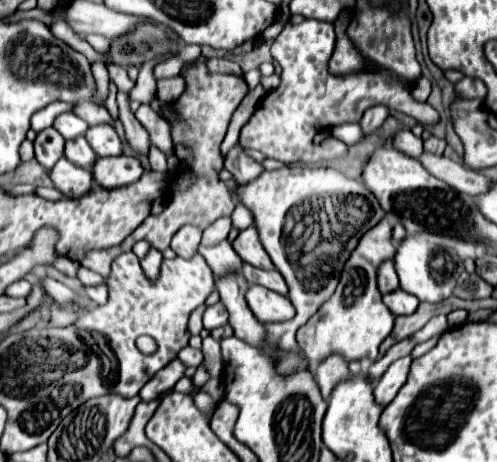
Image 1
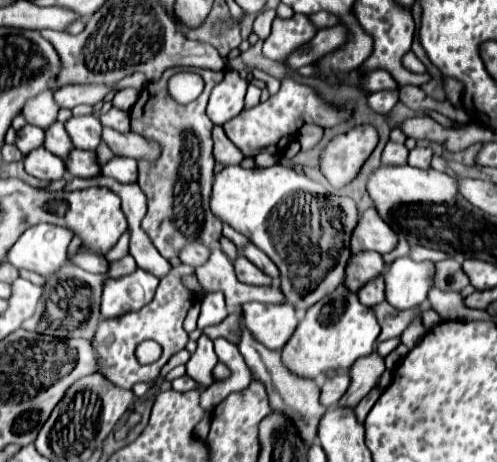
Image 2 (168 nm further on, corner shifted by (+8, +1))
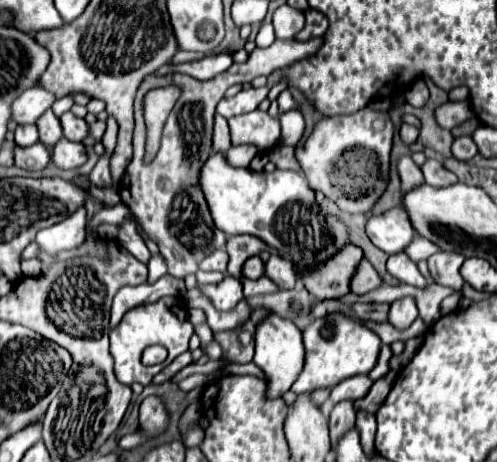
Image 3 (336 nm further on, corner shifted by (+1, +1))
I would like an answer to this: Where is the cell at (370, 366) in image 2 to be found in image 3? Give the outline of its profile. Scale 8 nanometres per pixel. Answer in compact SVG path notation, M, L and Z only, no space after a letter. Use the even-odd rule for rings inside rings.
M345 400L345 402L339 402L329 416L329 436L333 446L335 446L335 440L339 440L339 436L343 436L343 432L351 428L355 428L355 410L353 410L353 402Z

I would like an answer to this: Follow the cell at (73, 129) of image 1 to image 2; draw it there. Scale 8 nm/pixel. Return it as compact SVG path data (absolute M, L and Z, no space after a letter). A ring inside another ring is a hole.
M42 92L24 104L22 114L28 120L28 124L34 124L34 126L40 126L42 130L46 130L56 122L58 110L60 108L56 106L52 92Z

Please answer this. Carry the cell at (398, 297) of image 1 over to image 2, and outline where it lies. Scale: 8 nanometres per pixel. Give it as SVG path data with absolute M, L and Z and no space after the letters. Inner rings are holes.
M378 276L372 282L368 282L364 288L360 288L358 298L364 306L370 306L370 308L384 302L384 278Z

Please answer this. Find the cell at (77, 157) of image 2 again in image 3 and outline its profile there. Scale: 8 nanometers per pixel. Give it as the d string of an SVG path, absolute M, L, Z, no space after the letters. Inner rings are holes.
M67 138L59 140L59 144L55 144L55 148L51 148L51 162L59 168L79 168L83 162L87 160L85 156L85 148L79 142L71 142Z

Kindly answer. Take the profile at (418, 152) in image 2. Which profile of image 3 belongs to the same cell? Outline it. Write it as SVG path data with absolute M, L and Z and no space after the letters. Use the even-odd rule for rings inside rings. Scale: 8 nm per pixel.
M427 160L423 164L423 174L425 174L425 180L427 184L435 186L435 188L441 188L441 186L447 186L447 184L455 184L457 182L457 176L453 172L449 172L441 162L437 160Z

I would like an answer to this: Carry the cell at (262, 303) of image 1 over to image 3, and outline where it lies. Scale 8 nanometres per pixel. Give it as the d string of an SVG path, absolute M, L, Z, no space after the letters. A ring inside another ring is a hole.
M269 314L259 326L257 326L257 334L255 334L255 358L253 362L263 370L265 374L265 382L267 382L267 398L281 398L291 384L295 382L295 376L299 376L301 368L303 368L303 356L305 356L305 348L303 348L303 340L301 340L301 332L299 328L291 322L285 320L277 314Z

